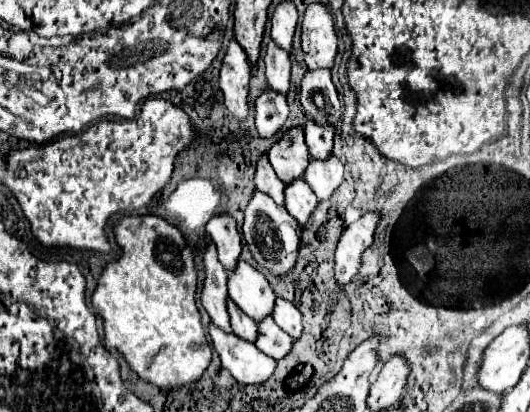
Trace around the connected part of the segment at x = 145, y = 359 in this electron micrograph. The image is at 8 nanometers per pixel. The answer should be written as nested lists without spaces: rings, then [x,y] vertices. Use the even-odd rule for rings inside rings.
[[[124,215],[112,231],[122,253],[102,269],[90,299],[92,311],[98,313],[104,323],[104,345],[114,353],[122,353],[130,369],[154,385],[174,389],[198,381],[210,365],[212,347],[196,309],[196,265],[186,239],[174,225],[158,215]]]

